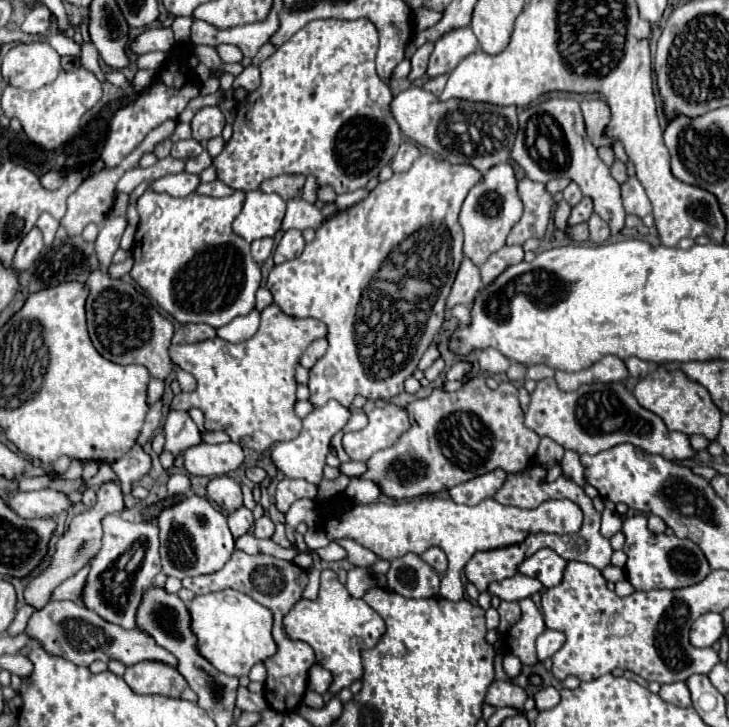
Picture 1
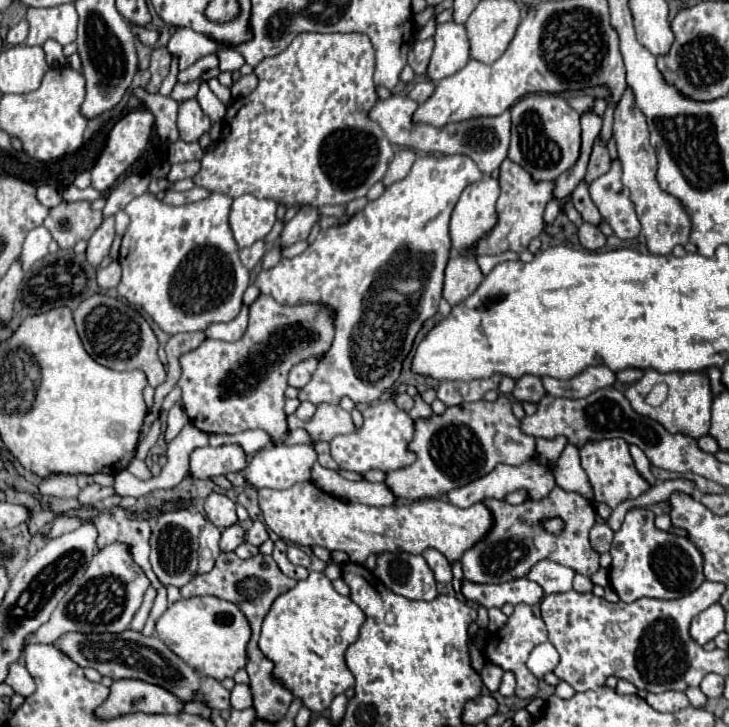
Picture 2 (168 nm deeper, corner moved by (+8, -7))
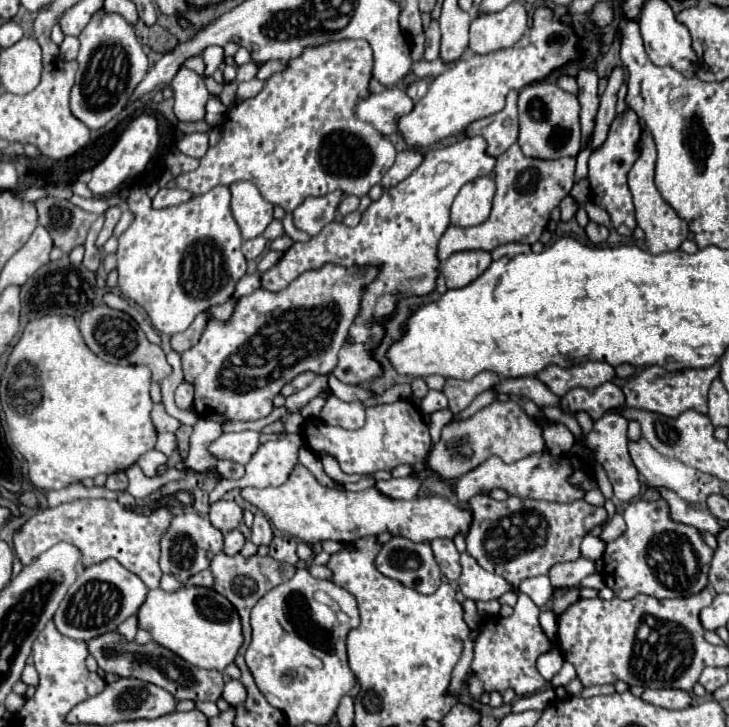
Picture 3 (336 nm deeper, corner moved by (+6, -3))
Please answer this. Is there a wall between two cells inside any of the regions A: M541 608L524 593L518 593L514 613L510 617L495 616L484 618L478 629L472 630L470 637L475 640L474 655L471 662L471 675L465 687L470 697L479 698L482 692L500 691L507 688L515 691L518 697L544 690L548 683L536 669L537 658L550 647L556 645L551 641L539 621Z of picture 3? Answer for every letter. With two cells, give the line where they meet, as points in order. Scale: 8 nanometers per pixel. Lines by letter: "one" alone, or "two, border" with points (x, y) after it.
A: one

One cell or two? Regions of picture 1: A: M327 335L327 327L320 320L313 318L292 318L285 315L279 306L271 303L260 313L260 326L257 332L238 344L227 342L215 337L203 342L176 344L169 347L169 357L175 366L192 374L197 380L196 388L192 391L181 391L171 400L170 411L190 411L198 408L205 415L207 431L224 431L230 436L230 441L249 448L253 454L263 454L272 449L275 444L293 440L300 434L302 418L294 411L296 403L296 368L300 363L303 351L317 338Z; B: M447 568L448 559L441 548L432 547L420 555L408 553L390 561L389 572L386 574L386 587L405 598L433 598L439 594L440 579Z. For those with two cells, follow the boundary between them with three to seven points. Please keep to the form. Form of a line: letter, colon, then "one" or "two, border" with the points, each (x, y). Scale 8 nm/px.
A: one
B: two, border (420, 555), (429, 565), (440, 576)

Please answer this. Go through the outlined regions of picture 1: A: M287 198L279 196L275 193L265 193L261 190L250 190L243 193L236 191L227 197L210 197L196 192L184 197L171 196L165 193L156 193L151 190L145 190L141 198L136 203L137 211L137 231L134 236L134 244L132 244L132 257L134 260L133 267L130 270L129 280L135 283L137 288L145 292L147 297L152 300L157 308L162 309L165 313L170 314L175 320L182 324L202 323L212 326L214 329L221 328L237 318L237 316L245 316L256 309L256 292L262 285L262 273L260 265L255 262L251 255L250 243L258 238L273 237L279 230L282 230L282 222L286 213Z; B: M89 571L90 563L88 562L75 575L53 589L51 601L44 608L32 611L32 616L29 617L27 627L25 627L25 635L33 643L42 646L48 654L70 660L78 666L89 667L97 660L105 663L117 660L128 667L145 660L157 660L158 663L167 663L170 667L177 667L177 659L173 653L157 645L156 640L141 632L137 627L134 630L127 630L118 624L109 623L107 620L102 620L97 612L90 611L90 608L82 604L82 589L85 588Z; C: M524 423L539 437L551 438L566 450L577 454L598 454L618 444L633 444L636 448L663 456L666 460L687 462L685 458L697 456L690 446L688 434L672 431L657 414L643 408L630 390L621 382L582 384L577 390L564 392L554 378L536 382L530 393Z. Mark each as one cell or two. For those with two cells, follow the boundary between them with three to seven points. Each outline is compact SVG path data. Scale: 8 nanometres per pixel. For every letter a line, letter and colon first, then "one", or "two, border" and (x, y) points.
A: two, border (245, 193), (242, 207), (232, 221), (231, 228), (249, 243)
B: two, border (51, 600), (70, 599), (81, 603)
C: one

